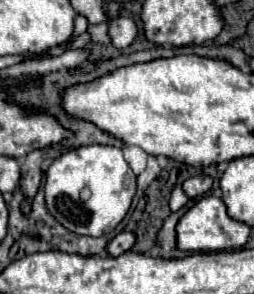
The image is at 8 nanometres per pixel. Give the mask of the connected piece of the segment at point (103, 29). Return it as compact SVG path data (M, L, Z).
M99 23L99 25L89 25L87 29L91 33L91 39L97 43L107 43L109 41L109 23Z

